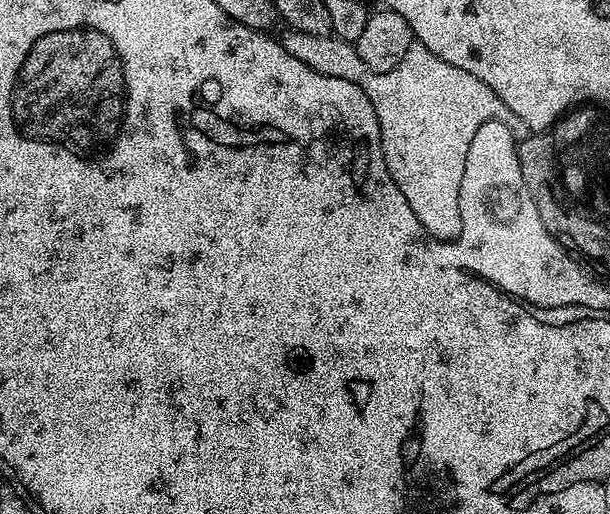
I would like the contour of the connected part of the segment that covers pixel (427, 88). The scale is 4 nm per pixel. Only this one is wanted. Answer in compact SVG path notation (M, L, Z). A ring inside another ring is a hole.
M286 31L280 37L280 44L300 63L307 65L312 71L320 75L328 75L332 79L348 79L348 83L356 83L368 95L372 107L380 123L382 136L382 150L384 163L396 183L404 199L408 199L408 207L416 211L416 219L420 219L422 226L441 241L452 241L462 233L462 180L466 170L466 160L472 147L472 138L484 123L499 121L504 127L514 130L514 140L519 142L532 136L532 130L520 115L508 111L504 99L488 87L476 75L468 75L468 71L460 71L460 67L452 67L452 63L444 63L428 47L411 43L404 59L392 71L375 73L360 59L357 48L351 42L342 41L336 36L308 35Z

